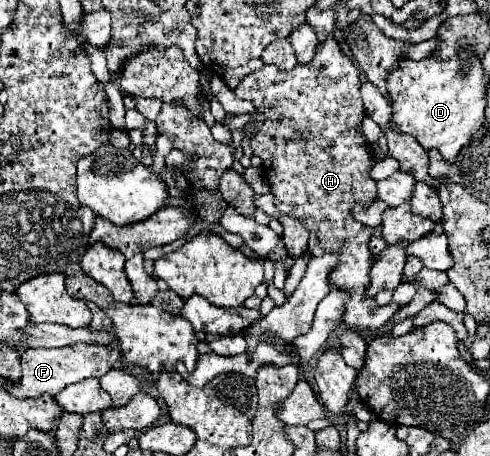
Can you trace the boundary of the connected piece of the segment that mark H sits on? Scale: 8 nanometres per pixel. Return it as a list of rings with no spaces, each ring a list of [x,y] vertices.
[[[328,36],[326,42],[318,44],[316,56],[306,66],[296,66],[292,70],[278,70],[274,66],[264,66],[250,76],[242,80],[234,88],[234,94],[238,98],[252,100],[252,104],[258,110],[264,110],[266,122],[264,126],[252,136],[250,148],[254,154],[264,160],[264,174],[270,184],[270,190],[274,194],[276,206],[280,212],[300,220],[310,238],[308,238],[308,250],[312,256],[322,254],[338,254],[338,264],[330,272],[330,280],[344,290],[350,292],[350,298],[346,300],[346,314],[344,324],[354,330],[376,330],[382,324],[386,324],[402,306],[376,306],[370,298],[364,298],[364,292],[368,288],[368,278],[356,278],[356,274],[370,274],[370,250],[368,240],[372,236],[372,228],[354,220],[350,216],[354,204],[372,204],[376,198],[376,182],[368,176],[372,162],[368,154],[368,142],[358,132],[360,120],[366,116],[364,104],[360,98],[360,74],[356,64],[342,54],[338,42],[334,36]]]

